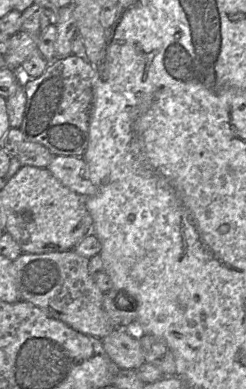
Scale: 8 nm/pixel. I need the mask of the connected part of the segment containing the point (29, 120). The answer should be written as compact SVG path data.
M72 54L66 58L49 62L47 69L37 78L27 79L23 75L19 75L20 85L24 86L26 93L25 111L19 127L25 141L42 144L53 156L83 157L88 145L94 73L95 68L87 59Z

